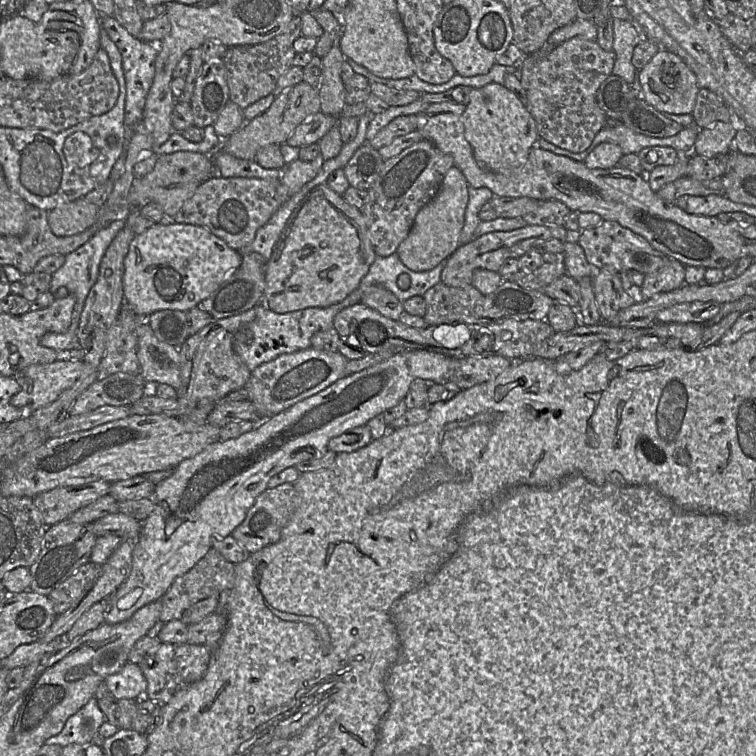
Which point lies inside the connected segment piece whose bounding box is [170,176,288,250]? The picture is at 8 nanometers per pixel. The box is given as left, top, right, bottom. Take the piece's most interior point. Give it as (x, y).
(233, 209)

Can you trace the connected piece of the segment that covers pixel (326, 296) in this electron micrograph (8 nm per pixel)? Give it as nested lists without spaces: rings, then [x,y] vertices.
[[[326,183],[318,185],[295,208],[273,248],[266,264],[262,302],[279,314],[339,303],[359,286],[376,256],[362,211],[349,205]]]

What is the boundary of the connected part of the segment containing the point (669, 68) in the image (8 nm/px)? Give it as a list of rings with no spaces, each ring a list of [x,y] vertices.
[[[660,49],[654,57],[639,70],[641,97],[662,113],[691,114],[699,91],[695,73],[681,57],[673,52]]]

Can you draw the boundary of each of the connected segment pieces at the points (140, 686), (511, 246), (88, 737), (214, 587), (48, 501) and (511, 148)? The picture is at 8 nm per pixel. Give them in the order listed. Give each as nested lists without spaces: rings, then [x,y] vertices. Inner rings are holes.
[[[127,662],[122,669],[104,680],[116,699],[139,700],[144,697],[147,680],[138,664]]]
[[[528,225],[508,232],[484,234],[466,244],[460,245],[447,258],[445,267],[441,272],[440,282],[449,287],[465,288],[471,285],[472,276],[476,270],[484,269],[498,272],[508,259],[518,259],[526,252],[551,239],[558,239],[562,242],[569,241],[573,235],[563,226],[549,228],[537,225]]]
[[[93,696],[86,705],[70,716],[63,729],[48,738],[45,744],[56,744],[65,747],[73,743],[88,743],[98,734],[99,727],[106,721],[98,700]]]
[[[211,547],[189,571],[177,577],[163,595],[159,621],[165,624],[172,620],[179,620],[187,625],[200,622],[217,610],[221,592],[233,587],[234,578],[234,564]]]
[[[90,482],[82,486],[57,487],[33,498],[48,527],[68,519],[77,510],[109,495],[111,483]]]
[[[498,83],[472,89],[461,122],[474,157],[484,170],[511,171],[524,165],[528,152],[539,138],[535,120],[525,104],[516,94]]]

